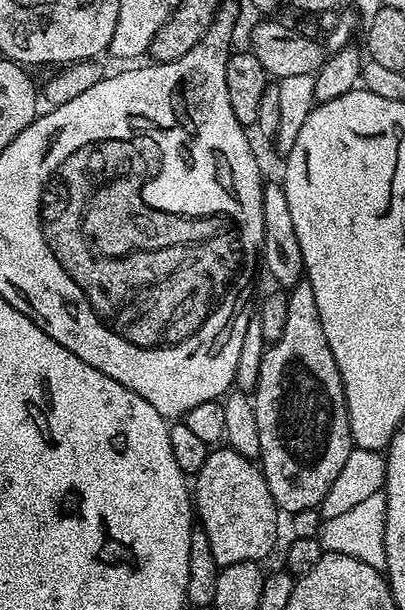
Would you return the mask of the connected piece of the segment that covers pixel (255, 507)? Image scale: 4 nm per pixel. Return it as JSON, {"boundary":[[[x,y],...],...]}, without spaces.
{"boundary":[[[211,449],[204,468],[193,475],[192,506],[201,530],[208,536],[208,544],[212,544],[212,556],[216,556],[219,568],[262,560],[278,538],[280,511],[272,500],[266,478],[251,459],[235,450]]]}

